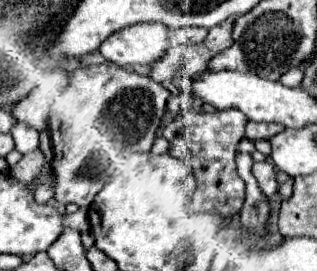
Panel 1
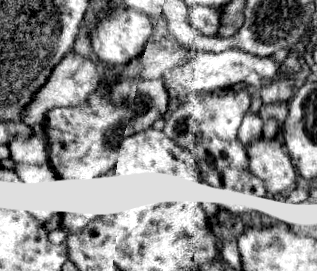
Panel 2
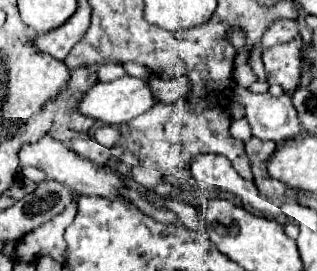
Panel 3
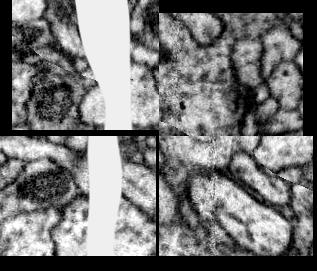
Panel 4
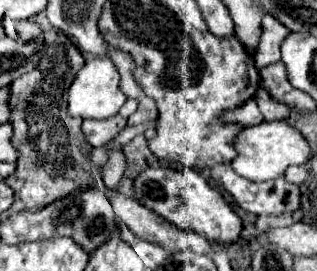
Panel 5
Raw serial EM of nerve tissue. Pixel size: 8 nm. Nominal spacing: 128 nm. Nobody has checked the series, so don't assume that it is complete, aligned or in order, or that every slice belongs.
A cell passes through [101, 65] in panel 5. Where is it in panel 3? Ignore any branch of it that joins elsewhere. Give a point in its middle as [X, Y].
[116, 103]

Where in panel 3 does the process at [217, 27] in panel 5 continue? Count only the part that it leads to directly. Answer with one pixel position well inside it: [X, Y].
[187, 4]

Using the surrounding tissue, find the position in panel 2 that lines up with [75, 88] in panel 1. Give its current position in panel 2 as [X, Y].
[78, 91]

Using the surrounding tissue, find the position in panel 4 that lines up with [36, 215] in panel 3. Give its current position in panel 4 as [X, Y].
[19, 203]

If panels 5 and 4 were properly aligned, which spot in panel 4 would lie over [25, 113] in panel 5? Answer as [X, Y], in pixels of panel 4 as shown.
[23, 102]

